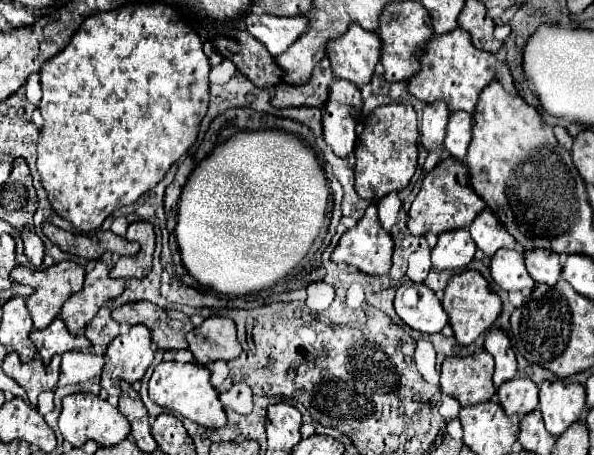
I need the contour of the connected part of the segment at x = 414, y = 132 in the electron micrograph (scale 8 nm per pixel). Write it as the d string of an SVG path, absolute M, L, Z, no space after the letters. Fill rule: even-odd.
M390 103L376 107L364 121L364 129L356 141L356 193L362 199L378 201L392 191L402 191L418 167L418 121L410 103Z

